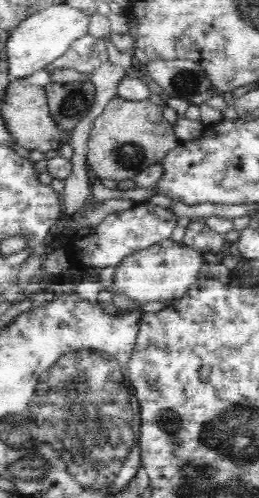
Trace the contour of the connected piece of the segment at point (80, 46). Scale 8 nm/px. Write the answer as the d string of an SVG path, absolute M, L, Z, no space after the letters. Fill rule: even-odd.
M84 34L80 38L73 42L65 55L50 63L45 71L73 69L90 76L94 69L109 61L108 47L103 38L90 34Z

